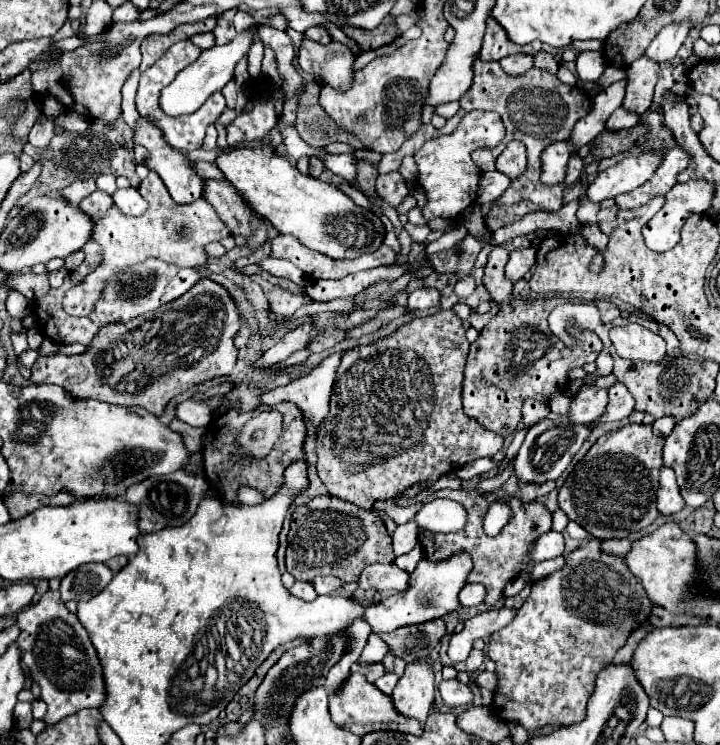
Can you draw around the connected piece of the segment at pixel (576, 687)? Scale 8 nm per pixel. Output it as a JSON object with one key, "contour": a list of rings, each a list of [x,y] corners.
{"contour":[[[591,541],[567,557],[567,565],[533,583],[531,595],[519,609],[519,619],[491,635],[487,655],[497,663],[499,689],[495,691],[497,717],[503,721],[517,721],[525,729],[539,729],[543,725],[571,725],[579,723],[585,715],[587,699],[595,685],[595,675],[605,667],[615,653],[625,645],[633,627],[643,621],[651,611],[639,579],[627,571],[621,557],[603,555],[599,541]]]}

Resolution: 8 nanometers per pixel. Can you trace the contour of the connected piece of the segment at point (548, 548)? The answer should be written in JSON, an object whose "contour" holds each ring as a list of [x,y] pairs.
{"contour":[[[547,531],[535,539],[535,543],[529,549],[529,563],[541,563],[547,559],[555,559],[563,553],[563,535],[557,531]]]}

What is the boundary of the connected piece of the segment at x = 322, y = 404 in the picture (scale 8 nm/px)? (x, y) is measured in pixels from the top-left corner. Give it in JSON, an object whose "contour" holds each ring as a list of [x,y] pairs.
{"contour":[[[331,353],[325,357],[311,373],[297,377],[285,387],[277,387],[261,397],[263,405],[277,405],[281,401],[293,401],[313,425],[315,437],[321,423],[329,417],[331,411],[331,391],[337,377],[337,369],[341,365],[343,353]]]}

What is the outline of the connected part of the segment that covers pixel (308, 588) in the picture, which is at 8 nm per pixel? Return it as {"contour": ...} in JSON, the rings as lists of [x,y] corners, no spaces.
{"contour":[[[297,581],[293,587],[291,587],[291,593],[303,601],[313,601],[317,597],[317,591],[311,583],[303,583],[303,581]]]}

